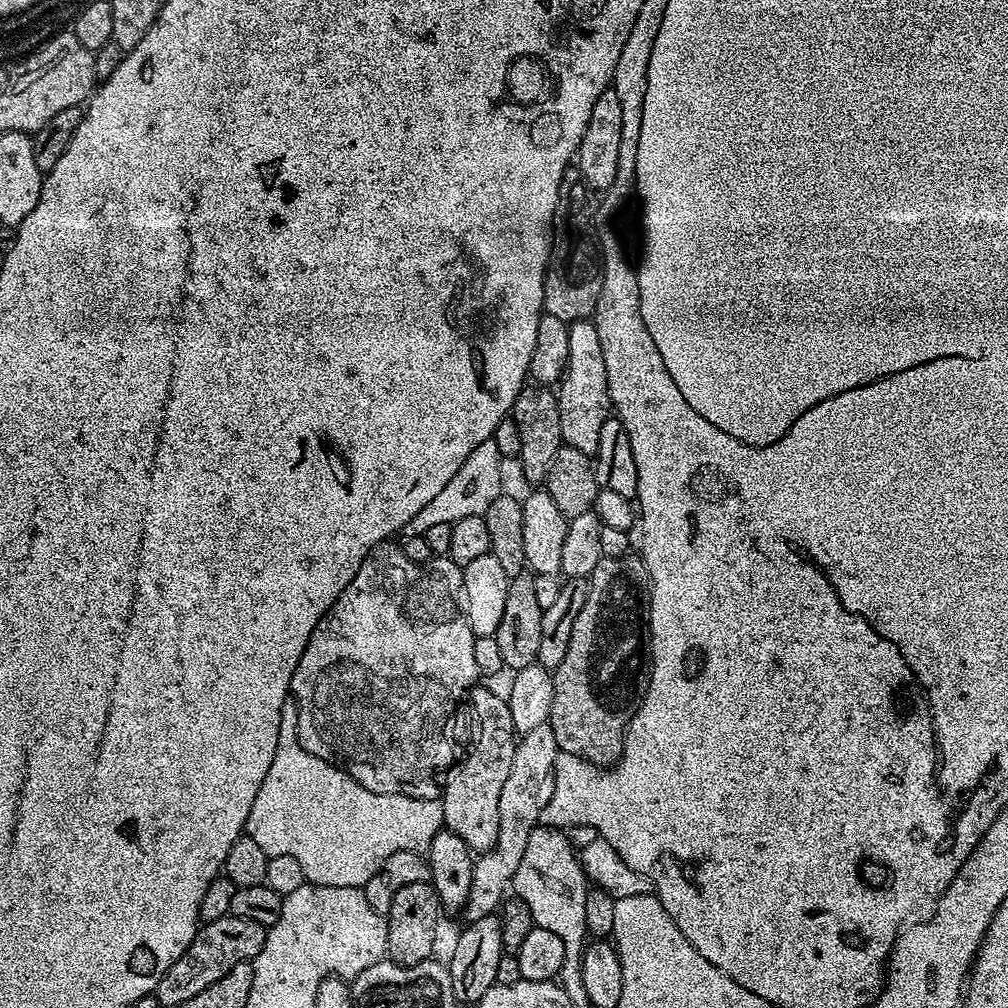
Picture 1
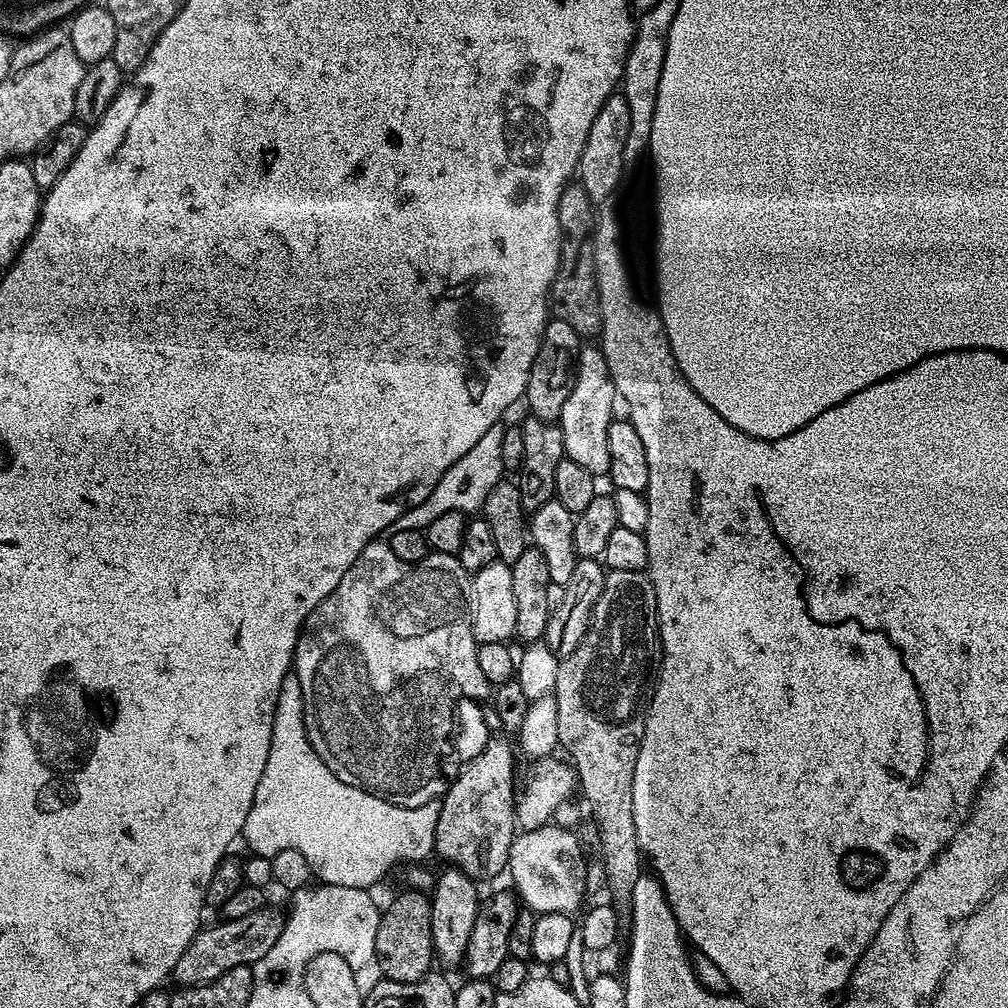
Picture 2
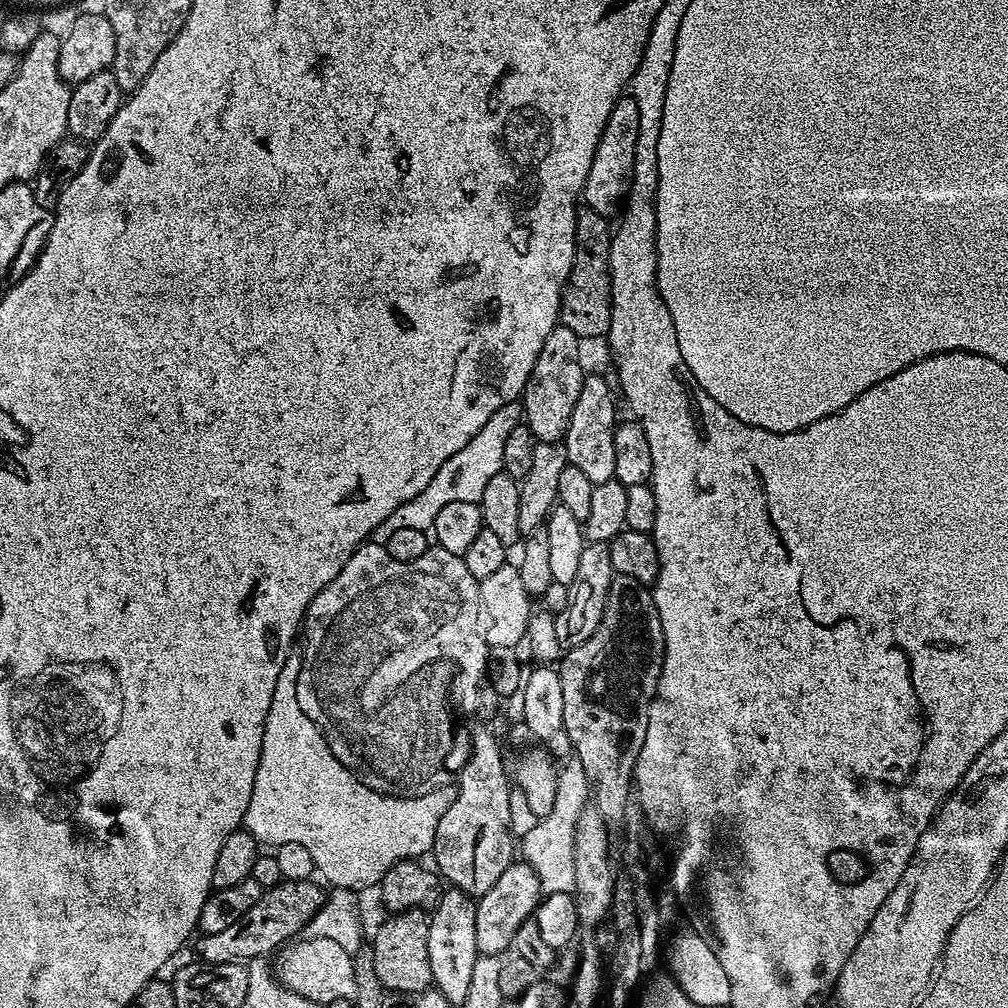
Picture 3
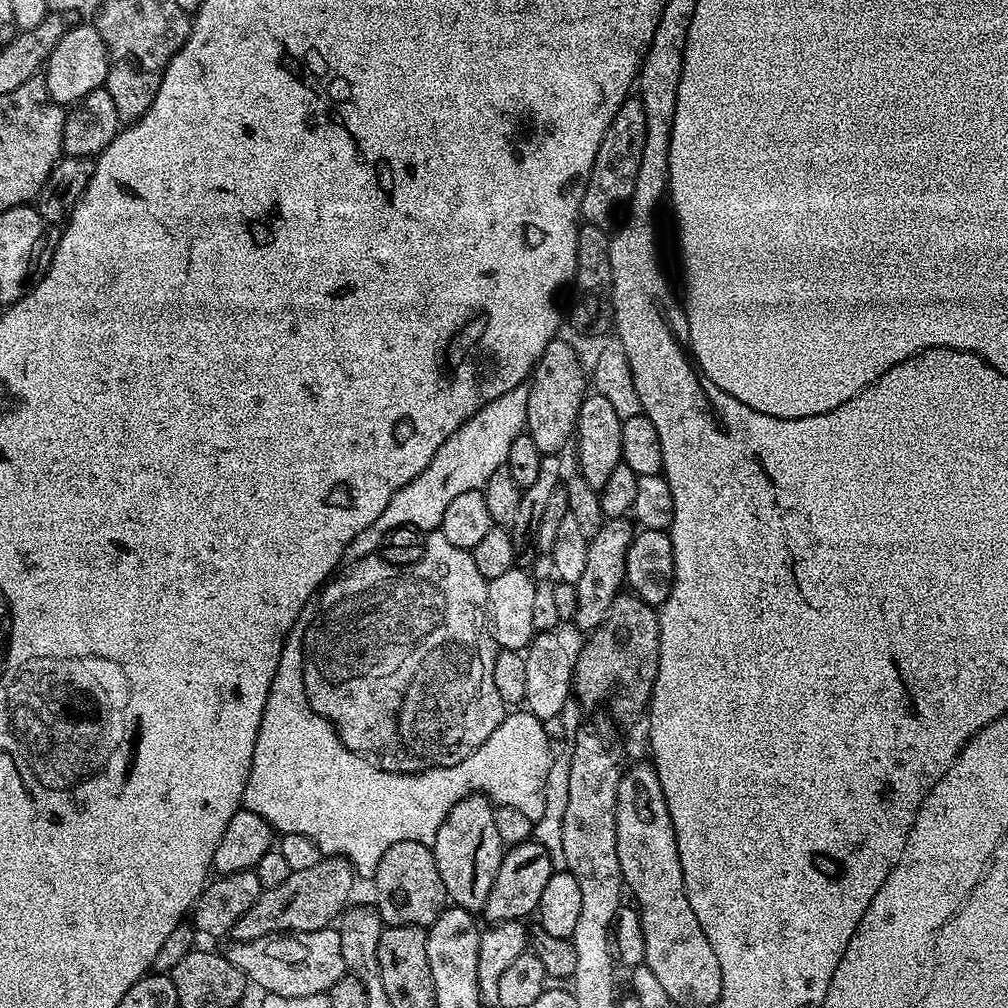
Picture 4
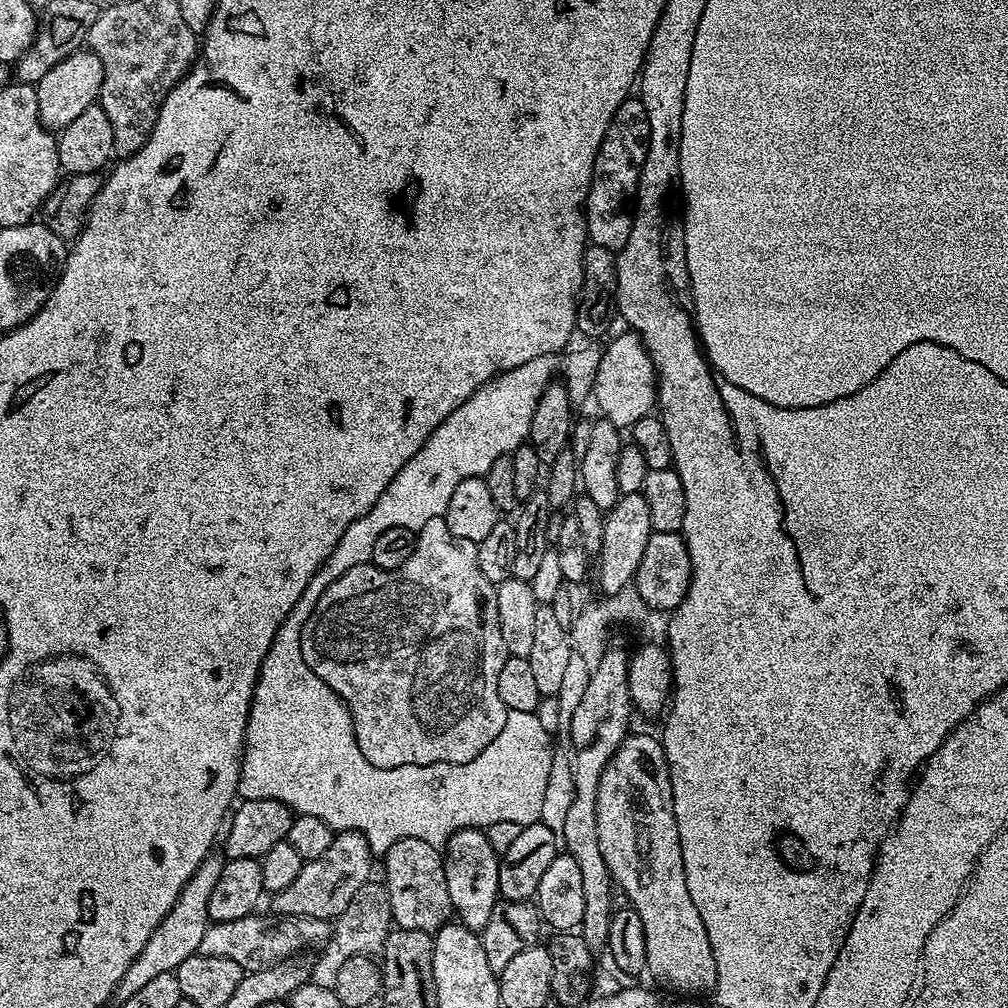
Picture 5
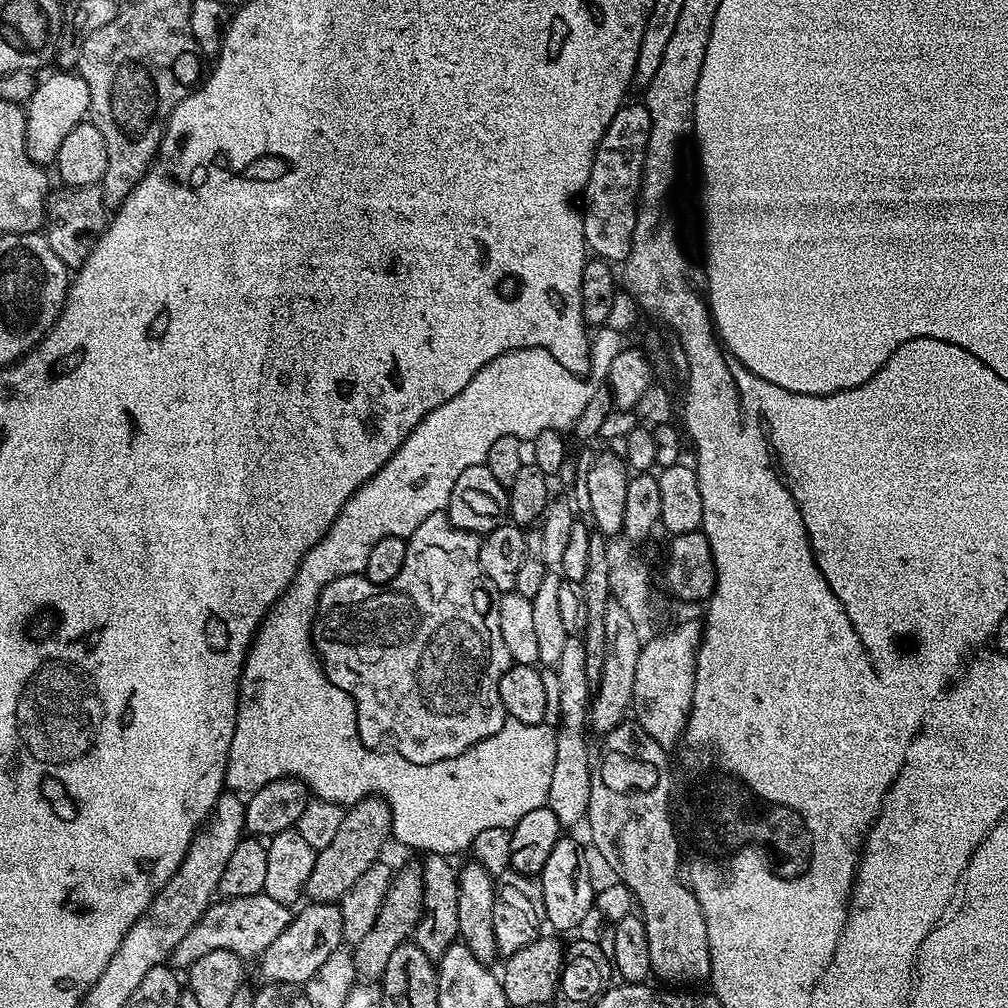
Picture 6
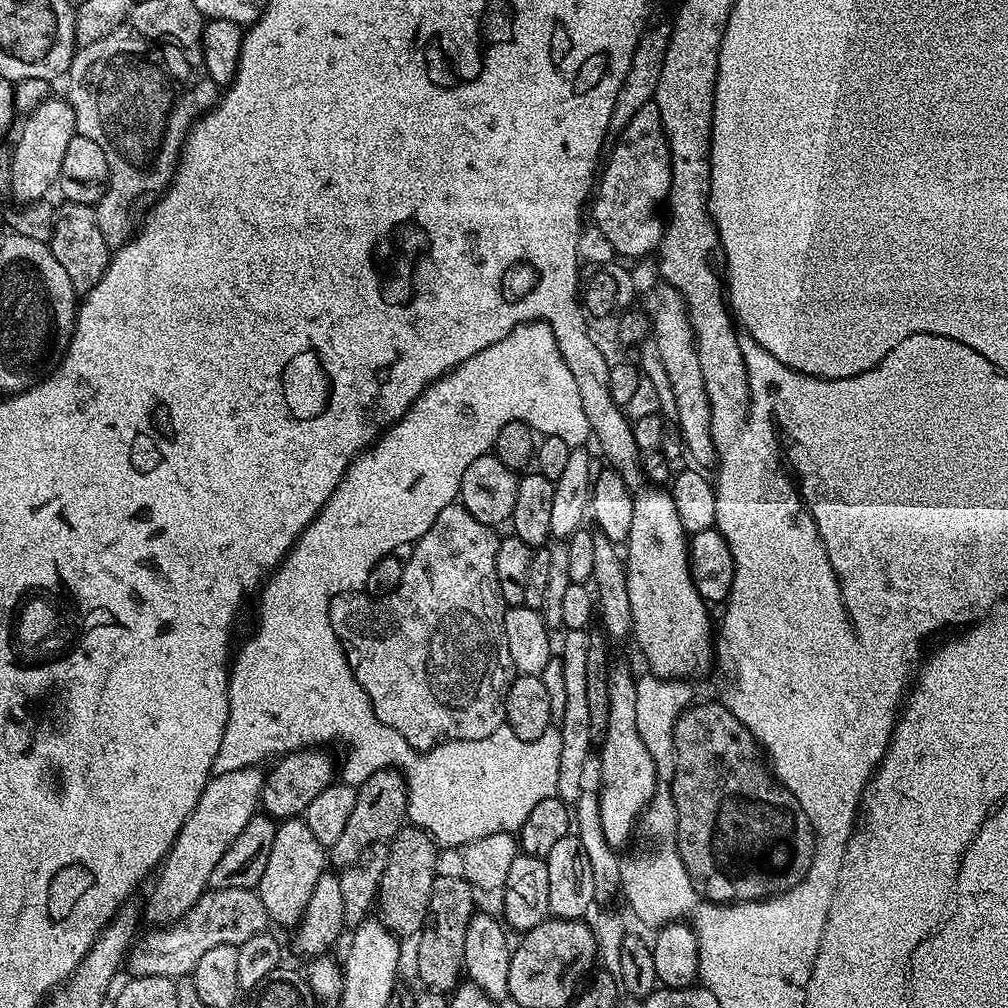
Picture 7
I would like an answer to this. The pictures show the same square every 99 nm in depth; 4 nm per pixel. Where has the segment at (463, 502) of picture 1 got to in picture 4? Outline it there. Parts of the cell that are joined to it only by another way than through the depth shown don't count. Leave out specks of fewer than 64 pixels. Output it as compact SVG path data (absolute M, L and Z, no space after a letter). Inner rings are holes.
M522 383L502 394L502 398L481 404L480 409L457 432L450 434L450 438L438 446L438 454L430 458L430 466L426 466L418 478L402 486L402 490L390 498L390 506L378 514L378 519L370 522L358 538L348 543L347 559L355 562L364 556L379 553L382 538L386 538L386 534L395 528L419 528L425 534L439 529L442 514L446 514L446 506L450 506L452 499L458 498L458 494L466 494L466 490L483 489L484 484L490 482L490 474L507 465L514 438L525 431L528 390L529 385Z

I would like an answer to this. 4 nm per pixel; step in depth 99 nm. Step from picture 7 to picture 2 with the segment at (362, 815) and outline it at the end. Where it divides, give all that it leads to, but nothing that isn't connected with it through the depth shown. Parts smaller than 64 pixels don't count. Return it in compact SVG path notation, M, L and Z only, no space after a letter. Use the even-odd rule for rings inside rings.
M265 906L254 910L254 914L246 914L246 918L224 920L213 928L201 927L196 937L190 942L190 946L186 946L182 958L178 958L171 979L180 980L176 982L184 986L205 984L234 966L256 964L262 958L262 954L266 954L266 950L270 950L270 946L278 942L278 934L282 934L284 921L283 911L279 912L276 908Z

